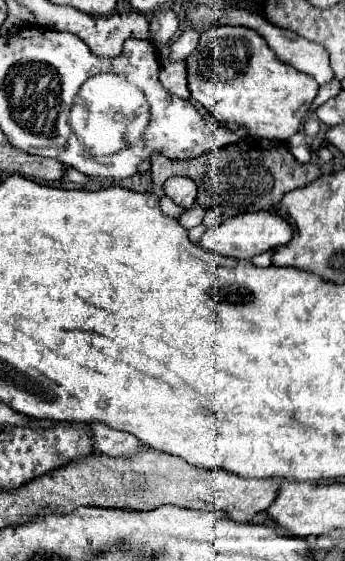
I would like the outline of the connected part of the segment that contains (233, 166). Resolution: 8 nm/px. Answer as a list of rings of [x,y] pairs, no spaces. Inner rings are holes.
[[[246,136],[240,142],[220,150],[204,152],[192,160],[172,160],[156,152],[150,162],[154,184],[162,186],[172,176],[192,178],[198,186],[196,202],[222,216],[236,216],[248,210],[272,210],[280,204],[288,190],[306,186],[320,176],[320,168],[312,162],[300,164],[288,150],[286,142],[254,136]]]

